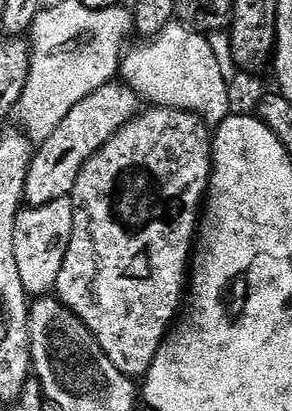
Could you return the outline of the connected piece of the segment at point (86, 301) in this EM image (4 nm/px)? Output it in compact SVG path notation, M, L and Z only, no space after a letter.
M150 106L147 109L147 112L146 109L139 111L138 115L127 122L105 146L99 148L98 153L91 156L89 162L80 170L72 193L74 225L71 242L64 249L56 285L57 299L77 315L87 330L96 337L97 347L108 361L110 368L127 378L145 377L156 358L159 346L166 339L179 315L177 314L178 307L181 304L183 307L184 289L188 284L188 265L192 260L192 245L195 243L196 229L200 224L200 209L203 207L204 197L210 187L212 167L212 132L206 121L201 120L194 112L185 112L179 108Z

